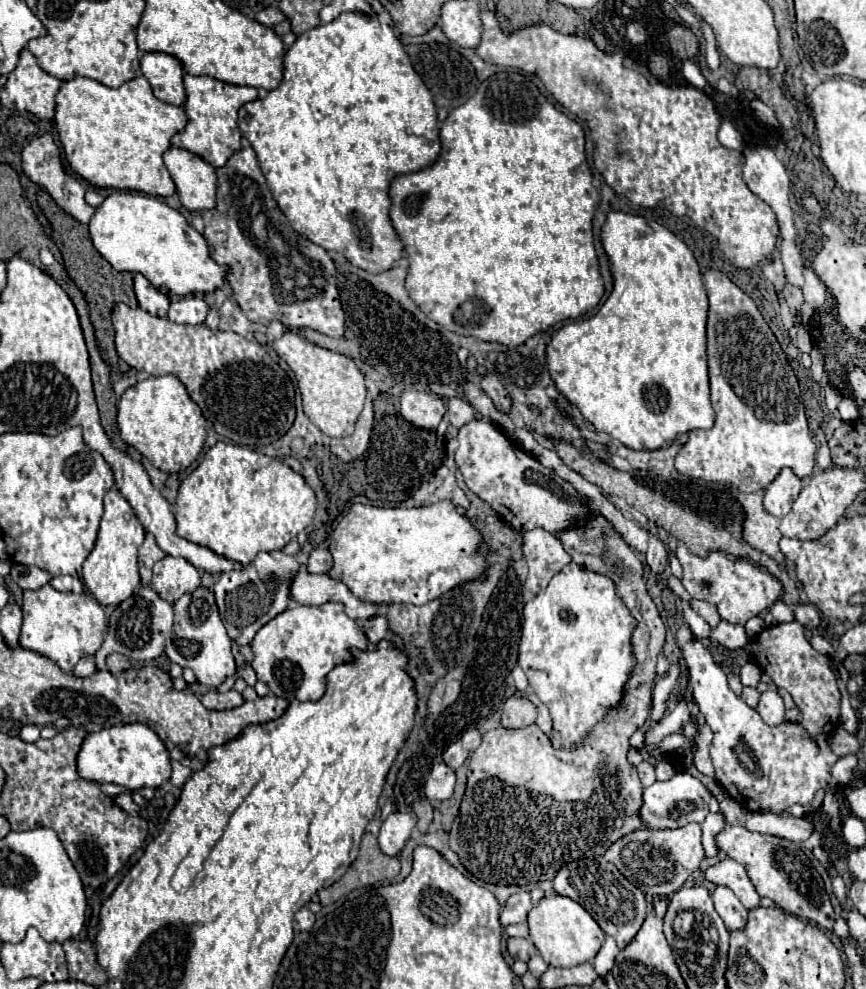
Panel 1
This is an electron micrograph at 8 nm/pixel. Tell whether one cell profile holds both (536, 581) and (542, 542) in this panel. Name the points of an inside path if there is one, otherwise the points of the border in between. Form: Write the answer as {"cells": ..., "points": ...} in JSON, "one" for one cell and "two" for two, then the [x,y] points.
{"cells":"one","points":[[531,577],[538,565]]}

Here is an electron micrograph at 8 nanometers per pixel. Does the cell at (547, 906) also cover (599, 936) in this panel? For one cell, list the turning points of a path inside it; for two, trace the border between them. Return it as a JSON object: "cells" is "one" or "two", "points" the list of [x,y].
{"cells":"one","points":[[589,934],[599,934]]}

